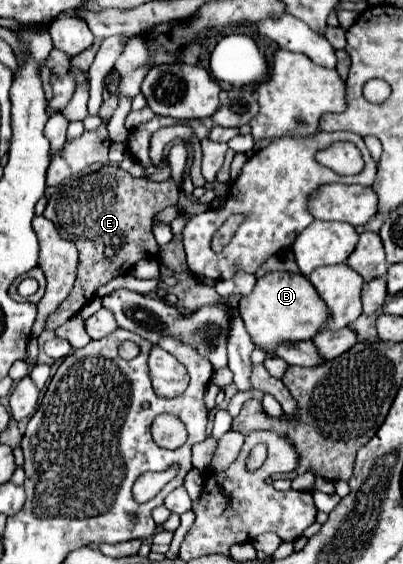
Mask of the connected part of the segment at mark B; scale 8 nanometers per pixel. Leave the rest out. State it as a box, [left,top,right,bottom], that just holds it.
[240,272,330,354]

